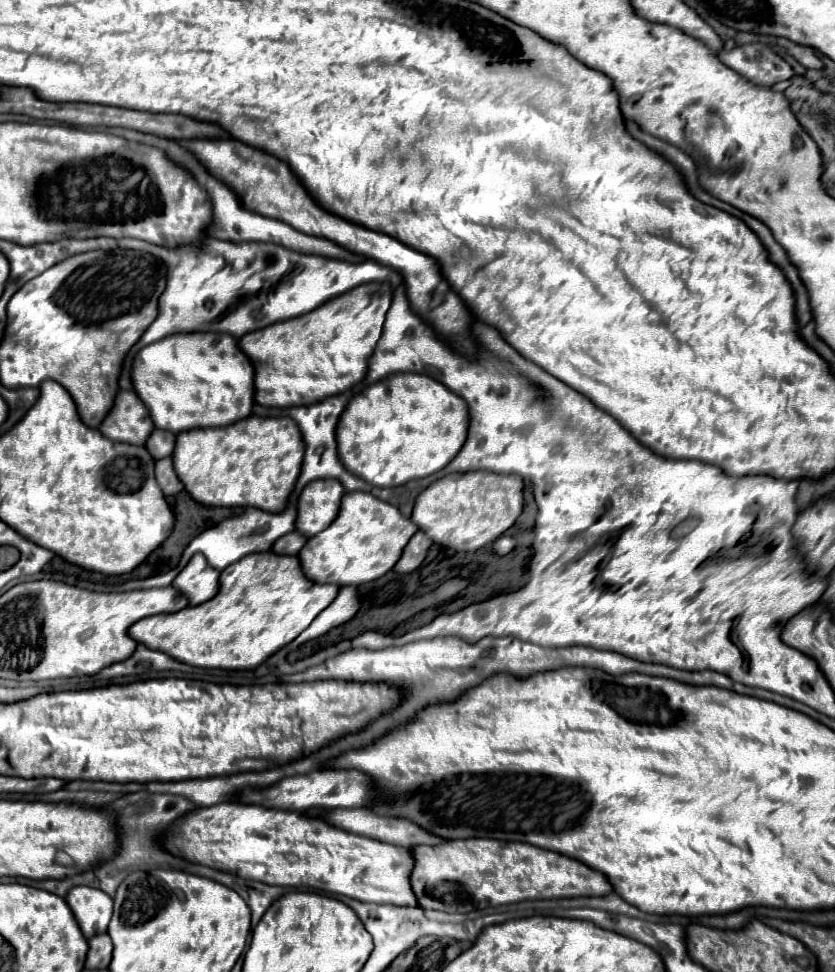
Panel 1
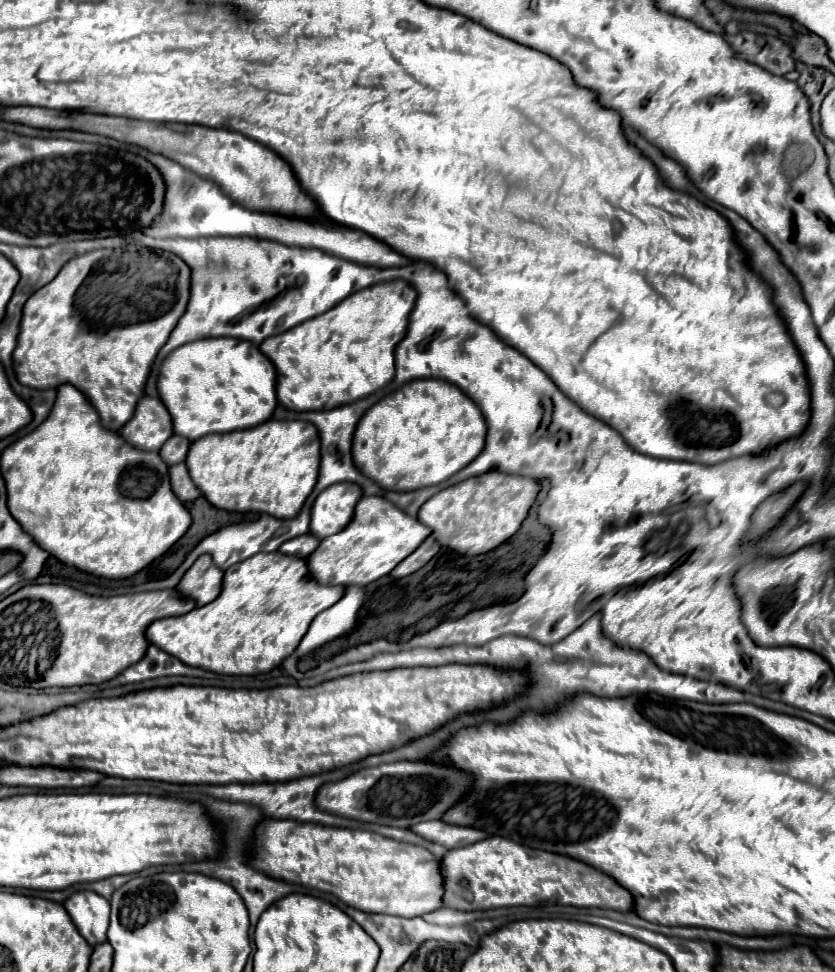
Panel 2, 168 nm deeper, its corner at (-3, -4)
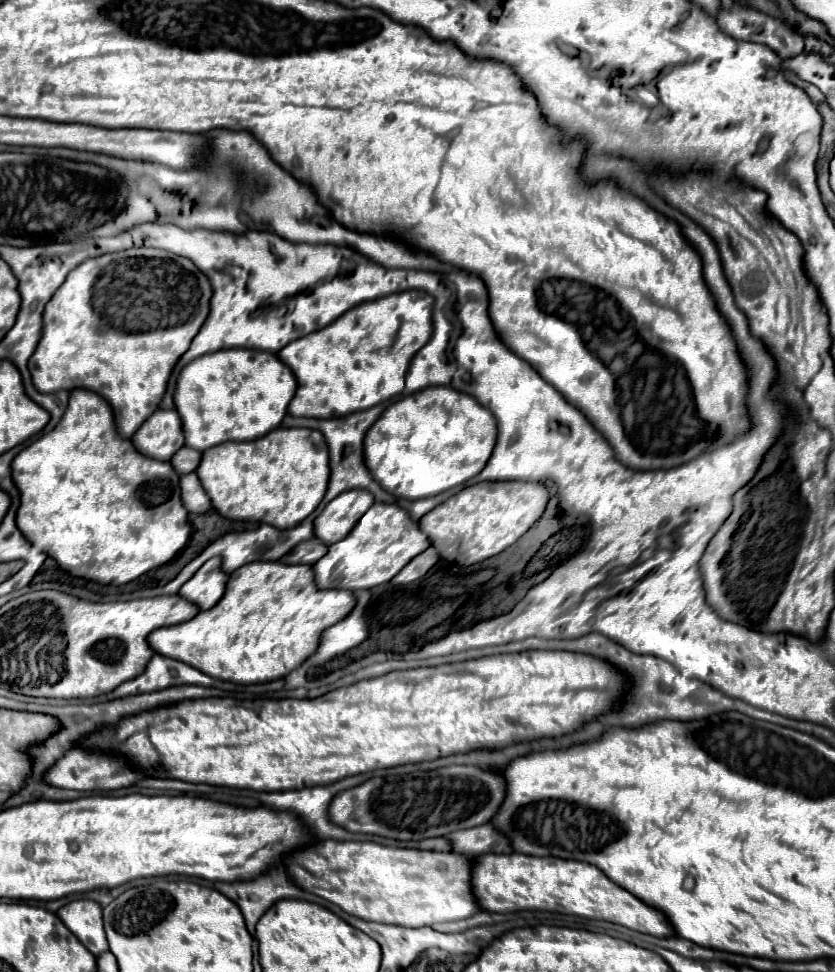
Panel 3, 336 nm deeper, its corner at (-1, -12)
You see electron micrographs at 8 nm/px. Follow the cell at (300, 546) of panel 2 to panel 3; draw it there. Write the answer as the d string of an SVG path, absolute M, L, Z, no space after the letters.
M310 538L306 542L298 544L296 548L292 548L286 556L280 558L280 562L284 562L284 564L316 564L326 552L328 552L328 548L318 538Z

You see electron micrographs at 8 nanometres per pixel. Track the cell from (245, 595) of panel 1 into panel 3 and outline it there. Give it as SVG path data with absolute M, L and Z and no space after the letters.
M250 562L230 574L222 600L204 612L198 612L192 620L154 630L148 636L148 644L154 652L162 652L184 664L192 664L200 672L218 680L236 684L264 684L288 676L306 658L310 658L318 646L322 634L344 620L356 606L354 592L346 590L320 590L314 582L312 566L282 564L282 562Z

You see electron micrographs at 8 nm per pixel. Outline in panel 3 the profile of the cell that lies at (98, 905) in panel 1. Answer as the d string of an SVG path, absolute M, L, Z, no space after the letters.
M72 900L56 912L78 940L94 954L108 952L108 940L102 926L102 906L94 900Z

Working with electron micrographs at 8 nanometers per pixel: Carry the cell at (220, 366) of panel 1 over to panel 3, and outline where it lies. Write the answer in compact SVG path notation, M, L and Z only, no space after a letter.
M230 348L222 352L214 352L214 356L202 356L202 360L194 360L188 364L176 384L176 410L182 416L186 446L194 450L208 450L222 442L244 442L266 436L274 428L280 426L286 416L286 408L296 392L296 376L294 372L278 358L274 352L248 350L248 348Z

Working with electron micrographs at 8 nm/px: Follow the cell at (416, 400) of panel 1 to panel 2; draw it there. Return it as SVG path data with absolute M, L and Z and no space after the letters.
M420 378L404 384L378 404L366 410L360 418L352 438L352 458L356 468L374 480L384 490L418 490L440 484L470 464L484 448L486 424L480 408L464 396L464 392L448 382L434 378Z

